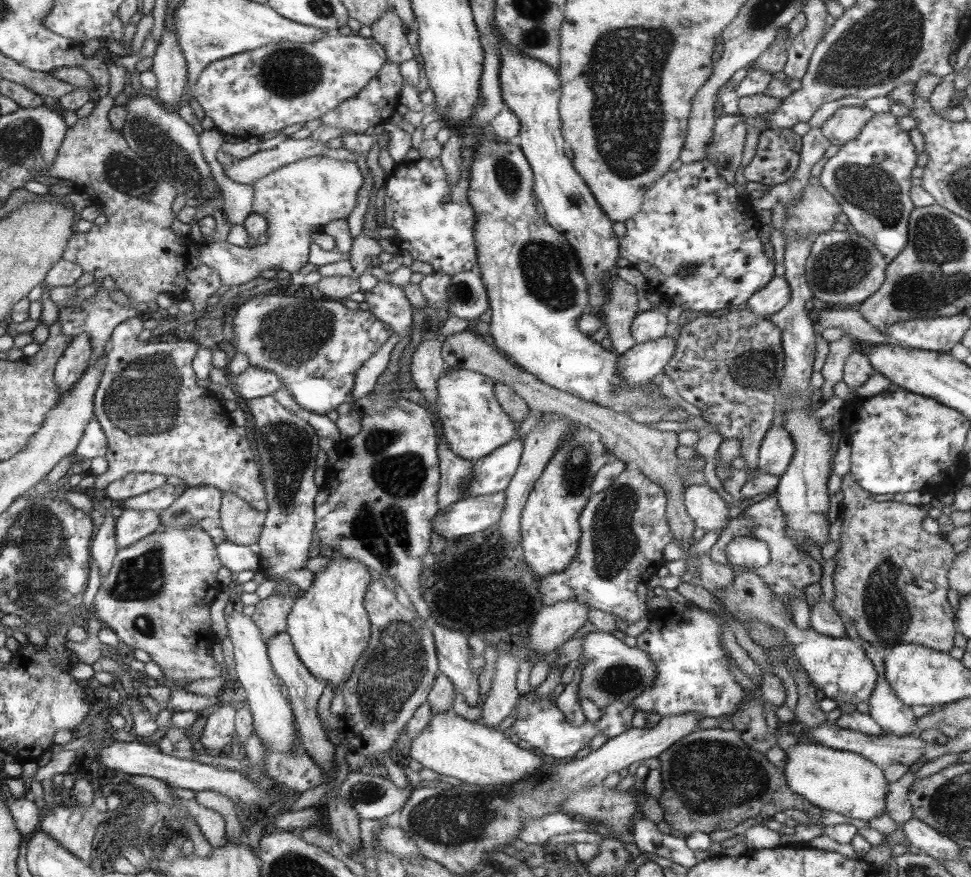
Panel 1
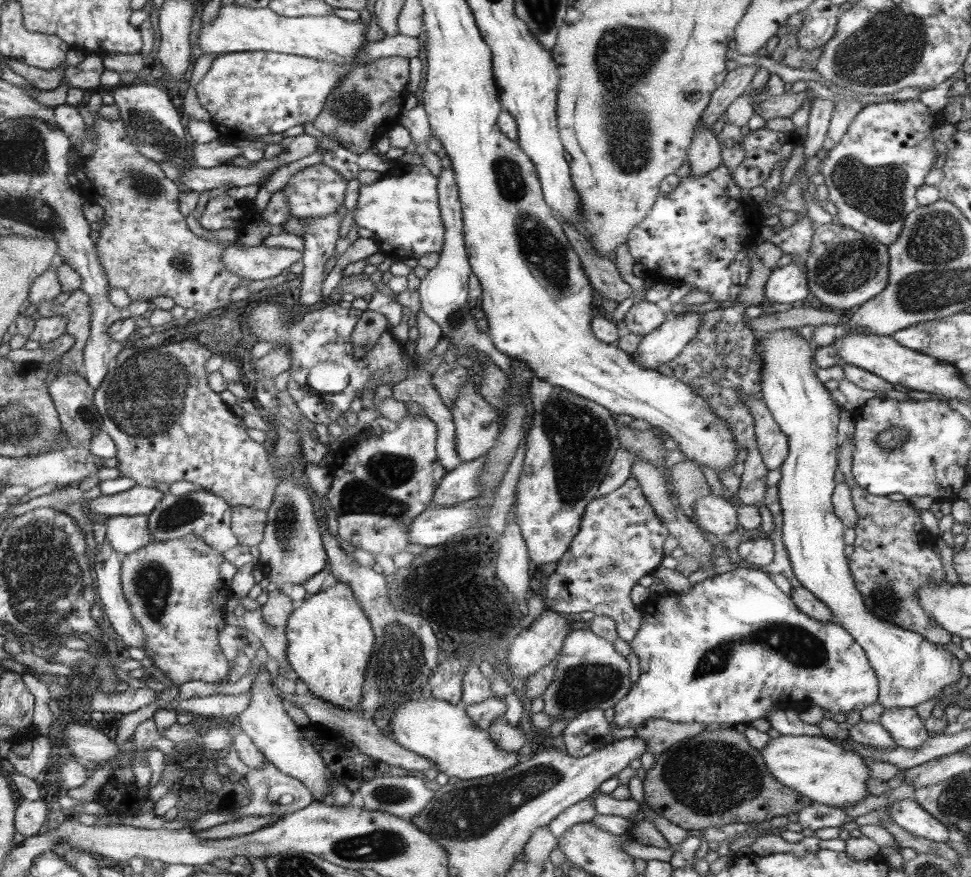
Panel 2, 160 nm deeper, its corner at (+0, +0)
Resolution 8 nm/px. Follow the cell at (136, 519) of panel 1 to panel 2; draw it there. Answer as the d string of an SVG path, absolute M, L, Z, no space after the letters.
M147 515L107 517L102 518L100 521L106 526L105 546L125 556L143 549L154 540L149 533Z

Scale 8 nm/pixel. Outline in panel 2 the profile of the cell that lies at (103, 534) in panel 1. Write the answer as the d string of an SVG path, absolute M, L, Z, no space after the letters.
M106 546L96 553L94 570L97 578L96 590L100 597L99 605L126 646L143 648L145 632L132 615L121 585L121 564L124 557L122 553Z

